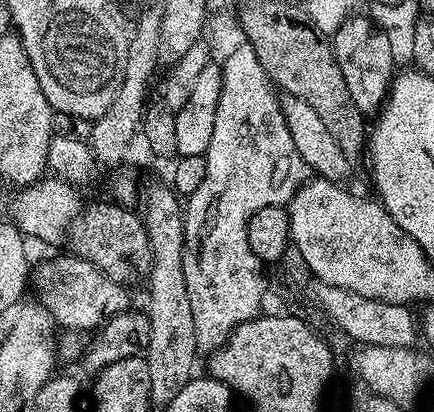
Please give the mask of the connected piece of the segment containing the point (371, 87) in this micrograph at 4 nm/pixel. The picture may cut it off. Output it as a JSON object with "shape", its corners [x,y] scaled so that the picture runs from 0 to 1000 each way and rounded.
{"shape":[[[848,39],[820,41],[802,41],[765,83],[763,100],[772,146],[790,175],[809,240],[827,272],[841,282],[859,282],[885,260],[887,240],[896,235],[896,211],[906,206],[910,187],[910,153],[901,136],[901,104],[892,100],[882,68],[866,63]]]}

